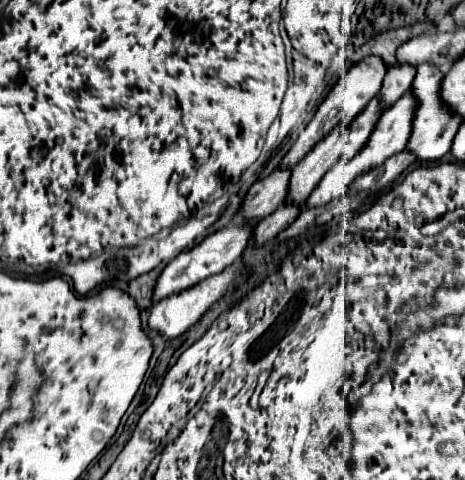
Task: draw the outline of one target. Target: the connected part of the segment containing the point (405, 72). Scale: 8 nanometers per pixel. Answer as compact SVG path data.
M412 66L388 68L382 88L378 92L380 98L384 98L384 110L388 110L388 106L392 106L392 102L396 102L396 98L400 98L404 92L410 90L414 76L416 76L416 70Z

